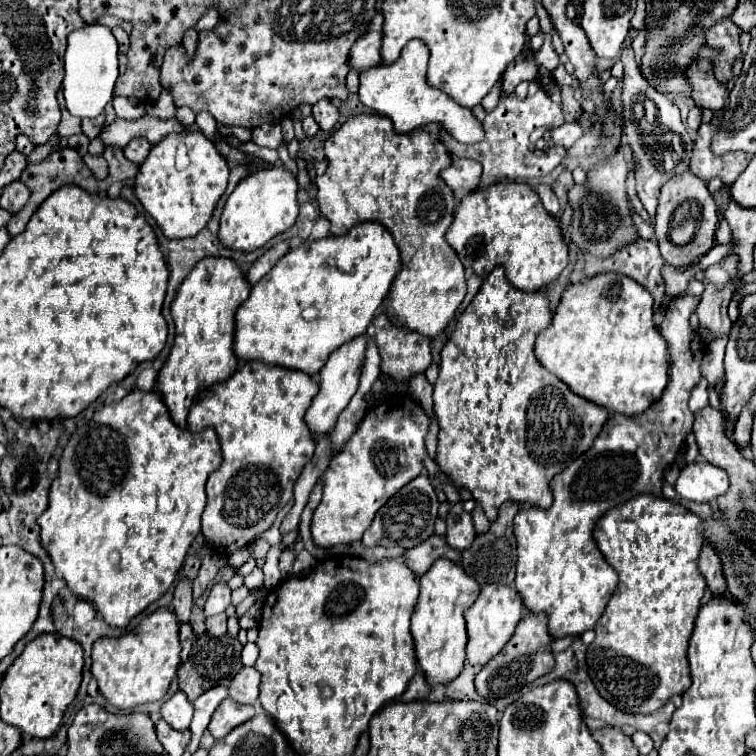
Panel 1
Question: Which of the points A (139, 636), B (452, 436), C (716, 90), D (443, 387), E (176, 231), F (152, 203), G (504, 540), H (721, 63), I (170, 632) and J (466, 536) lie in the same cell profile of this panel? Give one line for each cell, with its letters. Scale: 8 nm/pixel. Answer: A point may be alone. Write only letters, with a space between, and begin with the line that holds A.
A I
B D
C
E F
G
H
J

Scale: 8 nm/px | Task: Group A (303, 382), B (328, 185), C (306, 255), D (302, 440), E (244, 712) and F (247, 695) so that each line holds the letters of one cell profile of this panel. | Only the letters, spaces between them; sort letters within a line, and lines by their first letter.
A D
B
C
E
F

